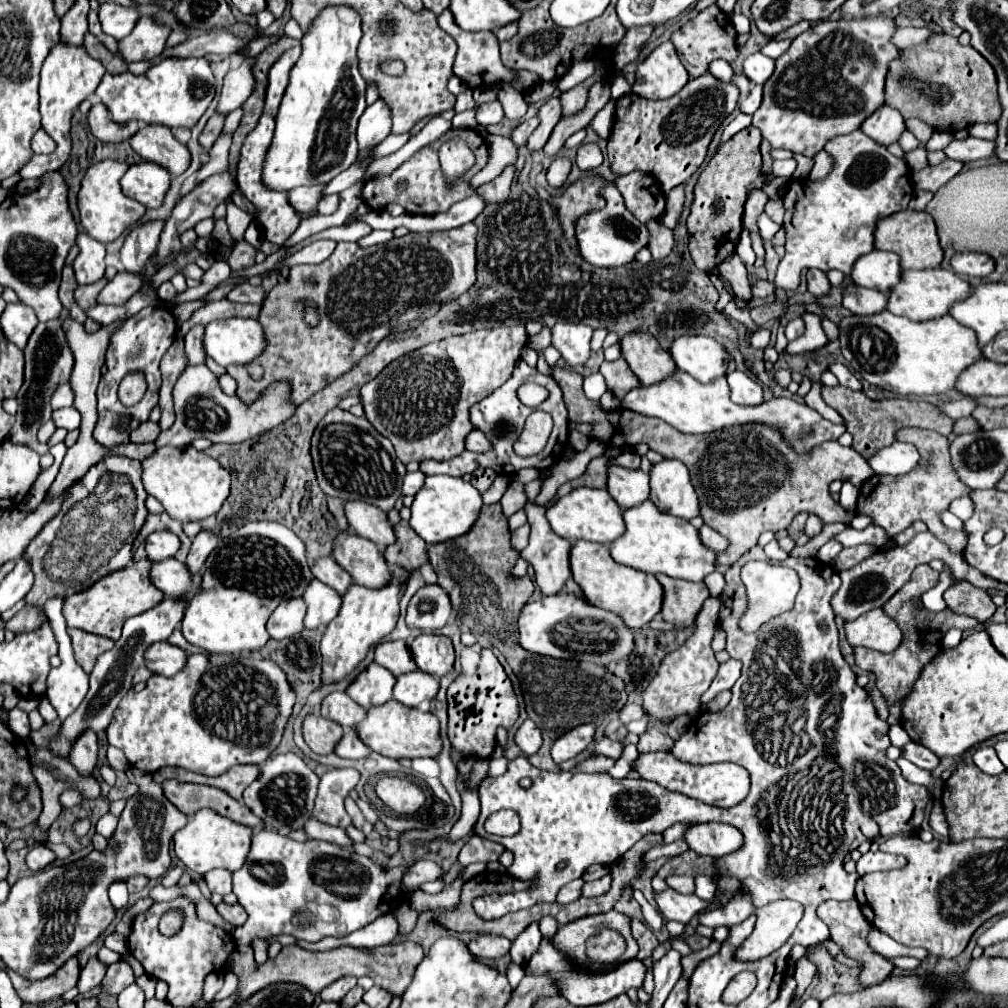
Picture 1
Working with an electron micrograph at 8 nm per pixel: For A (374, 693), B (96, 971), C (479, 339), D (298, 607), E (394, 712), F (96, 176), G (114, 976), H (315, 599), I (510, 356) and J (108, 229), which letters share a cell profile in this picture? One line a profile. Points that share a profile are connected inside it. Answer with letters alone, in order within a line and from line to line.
A
B
C I
D
E
F J
G
H

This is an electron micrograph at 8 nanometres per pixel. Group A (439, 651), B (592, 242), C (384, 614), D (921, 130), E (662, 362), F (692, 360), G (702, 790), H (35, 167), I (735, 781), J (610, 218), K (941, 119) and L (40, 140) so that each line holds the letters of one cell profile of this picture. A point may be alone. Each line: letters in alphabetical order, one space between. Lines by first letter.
A
B J
C
D
E
F
G I
H
K
L

